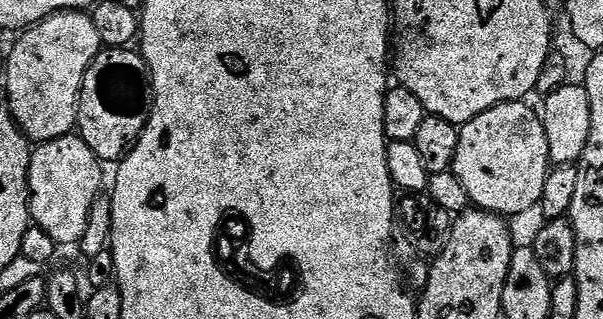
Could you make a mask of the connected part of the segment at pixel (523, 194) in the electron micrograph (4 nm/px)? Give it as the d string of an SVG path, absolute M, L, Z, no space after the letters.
M513 100L509 104L500 104L475 118L471 122L460 125L459 146L455 146L455 158L452 171L459 182L463 182L463 190L467 190L469 203L474 209L491 212L502 218L521 216L540 205L543 198L543 185L547 183L551 171L549 151L547 150L547 134L538 109L528 108L528 103Z

